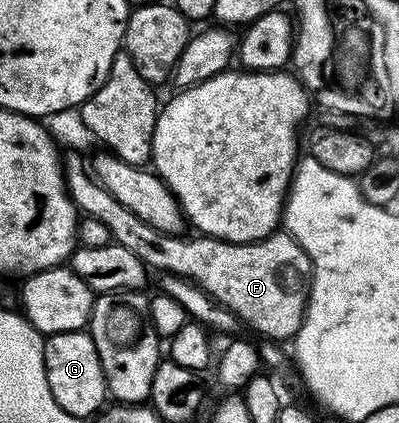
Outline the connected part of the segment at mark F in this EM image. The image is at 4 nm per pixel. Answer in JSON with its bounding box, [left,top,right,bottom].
[69,173,311,339]

